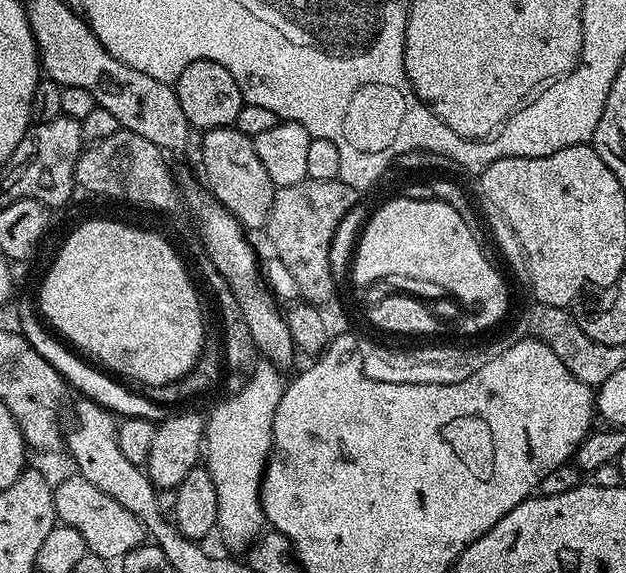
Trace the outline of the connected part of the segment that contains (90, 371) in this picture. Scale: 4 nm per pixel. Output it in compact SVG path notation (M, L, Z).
M33 297L24 298L18 304L18 324L19 331L28 340L30 344L35 348L36 352L48 361L52 367L56 368L59 375L66 384L74 391L78 392L81 397L88 398L96 403L98 406L102 406L110 413L116 415L120 418L134 418L134 419L147 419L152 423L160 423L166 420L168 416L168 410L165 405L158 404L150 399L148 399L143 393L138 392L136 394L134 391L126 388L119 379L116 379L113 375L102 371L99 367L92 367L92 365L87 359L84 359L81 355L78 355L71 347L68 347L63 341L60 341L53 333L42 323L41 317L39 316L36 302Z

